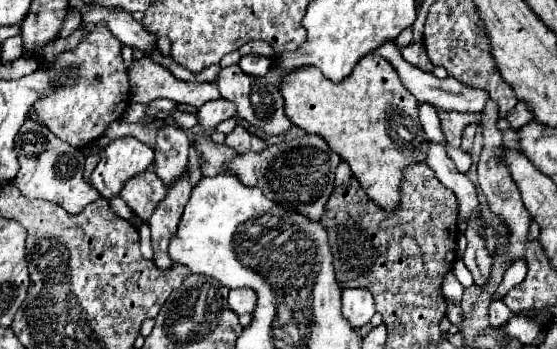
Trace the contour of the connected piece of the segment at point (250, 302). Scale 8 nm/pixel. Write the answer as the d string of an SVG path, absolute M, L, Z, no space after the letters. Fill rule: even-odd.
M238 288L238 290L230 290L230 310L236 312L236 314L246 314L246 312L252 312L254 310L254 300L256 300L256 294L250 292L248 288Z

